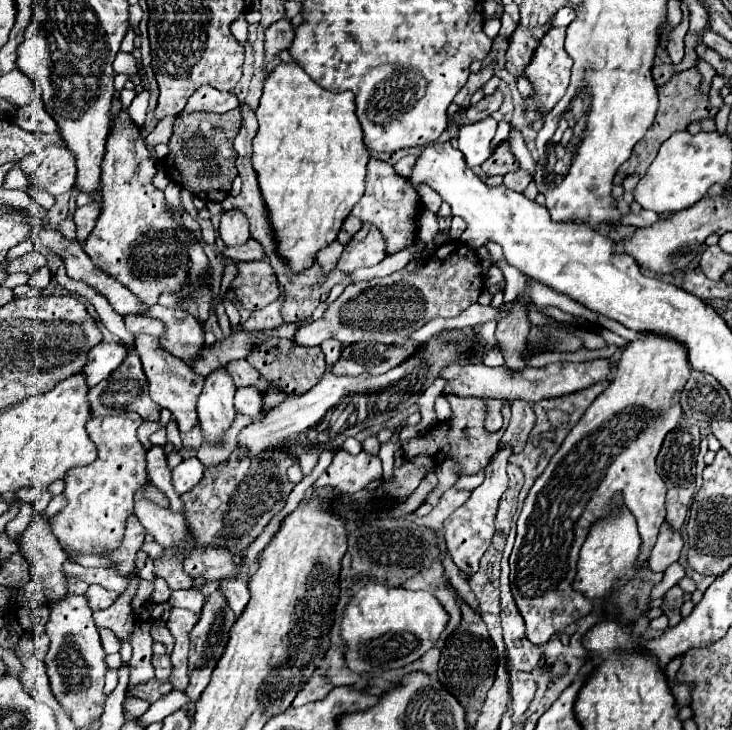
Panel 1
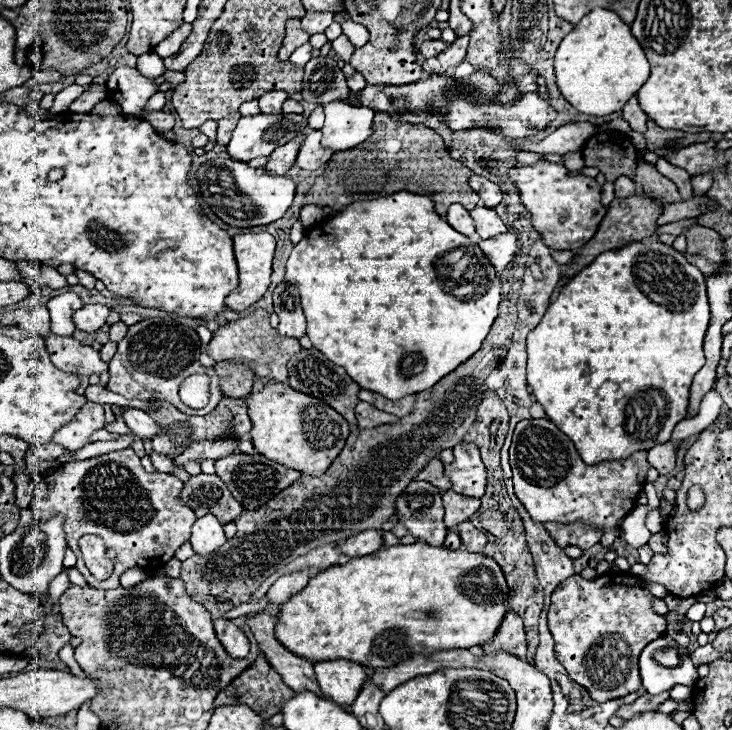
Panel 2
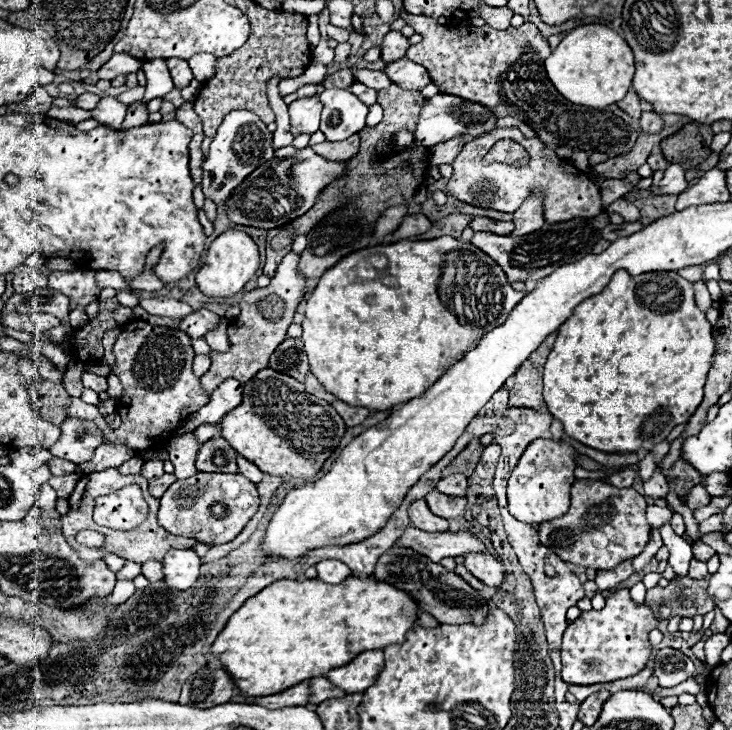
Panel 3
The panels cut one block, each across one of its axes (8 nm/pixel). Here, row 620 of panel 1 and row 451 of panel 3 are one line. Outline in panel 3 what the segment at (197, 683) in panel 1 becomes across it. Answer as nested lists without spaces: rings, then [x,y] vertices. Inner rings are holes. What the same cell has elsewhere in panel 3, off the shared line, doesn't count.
[[[222,438],[204,442],[196,454],[196,468],[204,472],[238,472],[236,452]]]

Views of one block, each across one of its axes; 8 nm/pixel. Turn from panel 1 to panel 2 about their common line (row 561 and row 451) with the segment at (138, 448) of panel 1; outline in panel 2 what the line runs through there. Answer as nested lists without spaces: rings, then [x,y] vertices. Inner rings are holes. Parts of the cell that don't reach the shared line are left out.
[[[86,402],[70,422],[66,422],[64,426],[58,428],[58,432],[54,432],[52,442],[74,452],[74,450],[80,450],[86,444],[90,444],[90,436],[94,432],[102,430],[104,426],[106,426],[106,422],[104,422],[102,404]]]

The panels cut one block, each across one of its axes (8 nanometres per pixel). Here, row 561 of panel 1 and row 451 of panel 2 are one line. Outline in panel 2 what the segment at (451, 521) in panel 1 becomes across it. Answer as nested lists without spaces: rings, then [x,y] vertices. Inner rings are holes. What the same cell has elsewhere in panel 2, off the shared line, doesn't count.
[[[458,442],[454,446],[454,462],[444,466],[444,474],[452,482],[454,492],[462,492],[462,496],[482,498],[486,492],[488,472],[480,460],[480,450],[472,442]]]

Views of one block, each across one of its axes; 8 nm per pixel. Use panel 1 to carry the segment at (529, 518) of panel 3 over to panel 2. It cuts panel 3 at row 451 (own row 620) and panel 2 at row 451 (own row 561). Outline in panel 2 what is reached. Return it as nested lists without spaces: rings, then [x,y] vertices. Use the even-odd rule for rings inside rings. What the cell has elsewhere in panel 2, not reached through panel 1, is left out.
[[[530,418],[518,422],[514,428],[514,438],[510,446],[510,466],[512,466],[512,480],[514,480],[514,494],[524,504],[532,520],[538,522],[588,522],[594,528],[602,530],[602,546],[612,546],[620,532],[620,520],[636,506],[638,494],[644,490],[646,474],[652,468],[646,460],[646,450],[634,452],[626,460],[604,460],[596,466],[584,464],[580,454],[576,452],[572,440],[558,430],[550,420],[546,418]]]

